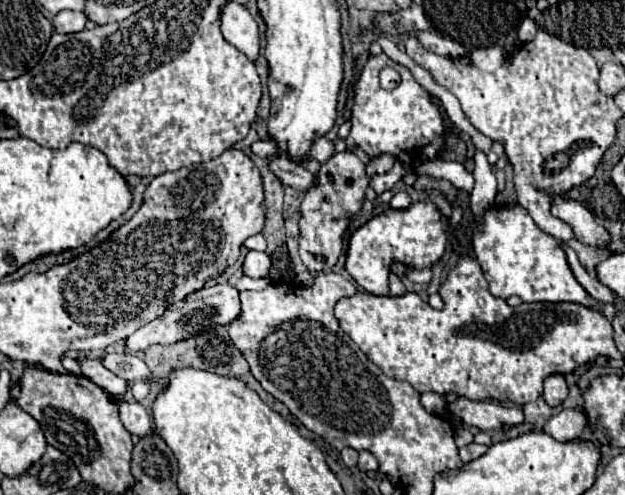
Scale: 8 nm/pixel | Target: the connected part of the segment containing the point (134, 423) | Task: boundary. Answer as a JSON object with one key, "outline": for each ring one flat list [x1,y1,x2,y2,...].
{"outline":[[119,400,119,414,121,414,121,420,125,424,125,428,143,438,145,434,153,434,153,422,151,422,151,416,145,412,145,408,137,402,125,402,125,400]]}

